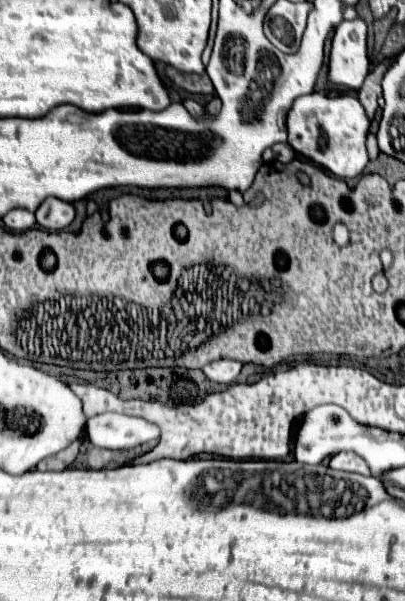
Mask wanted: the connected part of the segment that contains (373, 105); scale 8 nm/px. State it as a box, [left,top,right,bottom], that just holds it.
[357,59,389,119]

